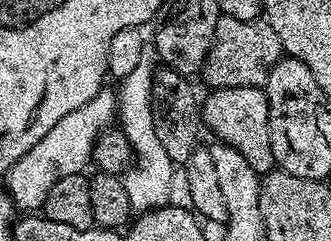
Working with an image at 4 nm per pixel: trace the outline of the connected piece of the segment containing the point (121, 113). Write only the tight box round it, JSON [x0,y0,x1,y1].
[117,40,176,213]

